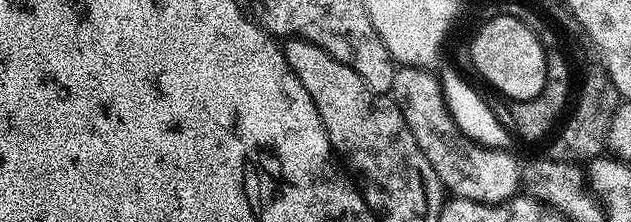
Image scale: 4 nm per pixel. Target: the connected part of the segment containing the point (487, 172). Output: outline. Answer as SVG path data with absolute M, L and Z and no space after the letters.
M397 67L394 74L394 86L390 93L392 100L398 106L406 126L410 126L410 134L414 134L414 142L426 154L426 162L434 166L434 174L444 184L445 189L453 197L462 200L473 200L483 204L501 204L504 200L511 200L522 188L522 164L511 156L512 152L503 148L487 148L471 138L464 136L458 124L451 117L451 112L446 104L440 77L435 71L426 68Z

